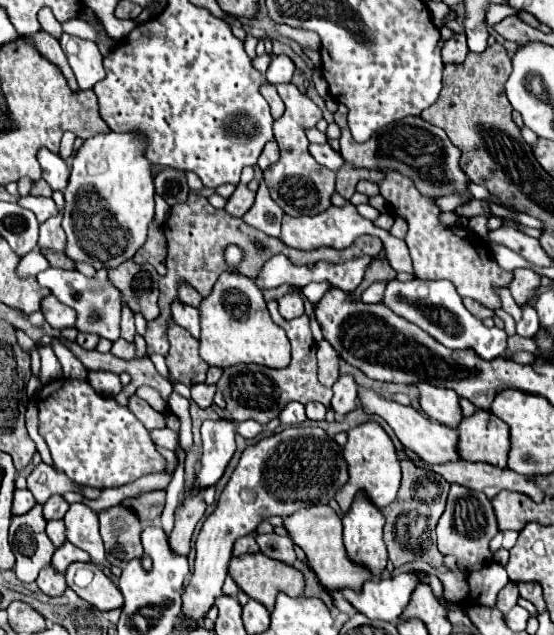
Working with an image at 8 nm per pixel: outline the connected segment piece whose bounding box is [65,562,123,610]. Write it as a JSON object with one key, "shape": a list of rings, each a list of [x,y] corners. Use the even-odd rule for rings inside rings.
{"shape":[[[73,562],[67,572],[65,572],[65,578],[67,578],[67,586],[73,588],[83,600],[87,600],[89,604],[93,604],[95,608],[99,610],[113,610],[113,608],[119,608],[123,606],[123,596],[121,592],[117,590],[117,586],[103,574],[101,568],[97,568],[95,564],[91,562]],[[77,568],[89,568],[93,570],[93,582],[87,586],[87,588],[77,588],[73,584],[73,576],[75,576],[75,570]]]}

